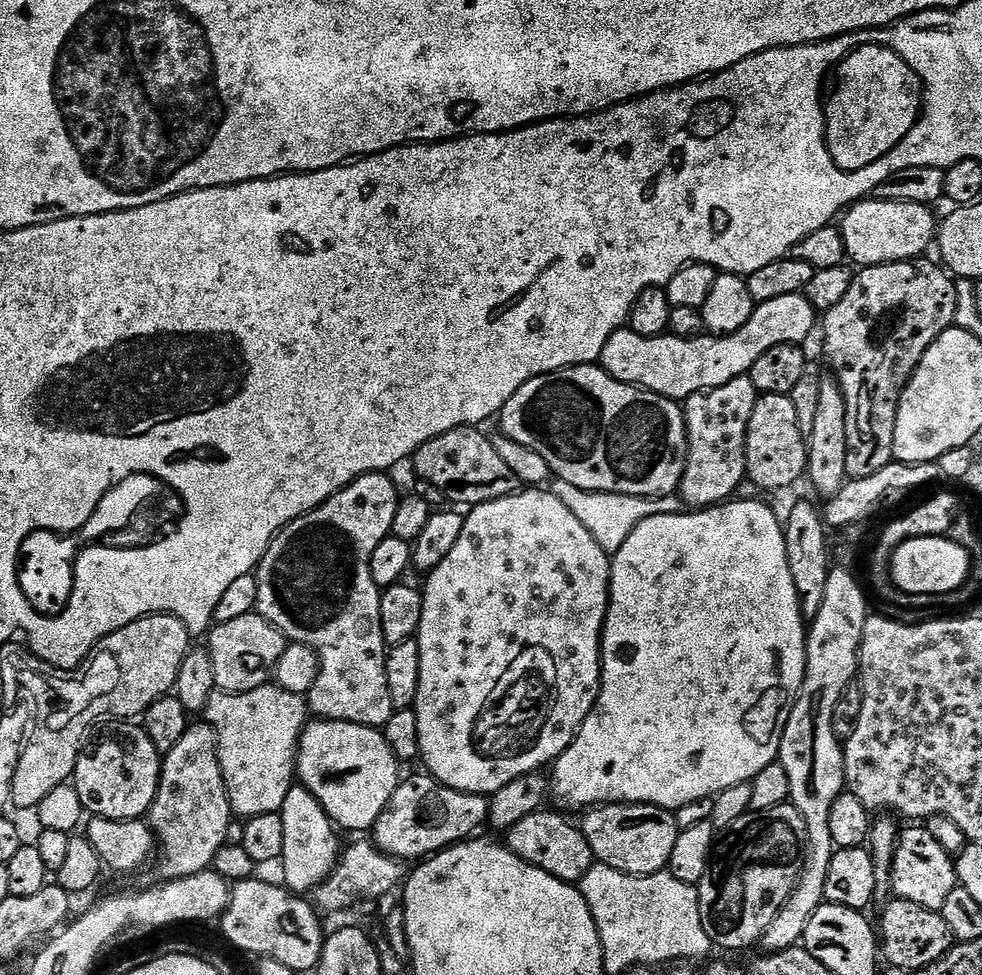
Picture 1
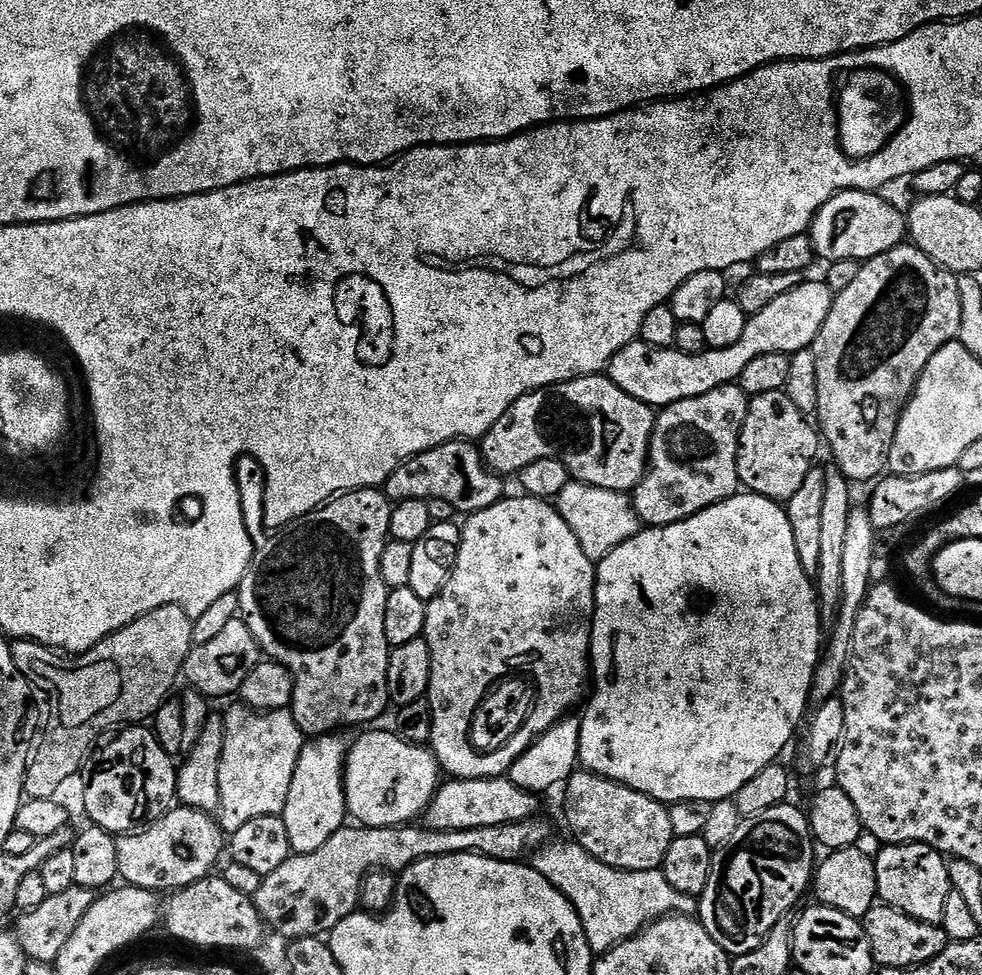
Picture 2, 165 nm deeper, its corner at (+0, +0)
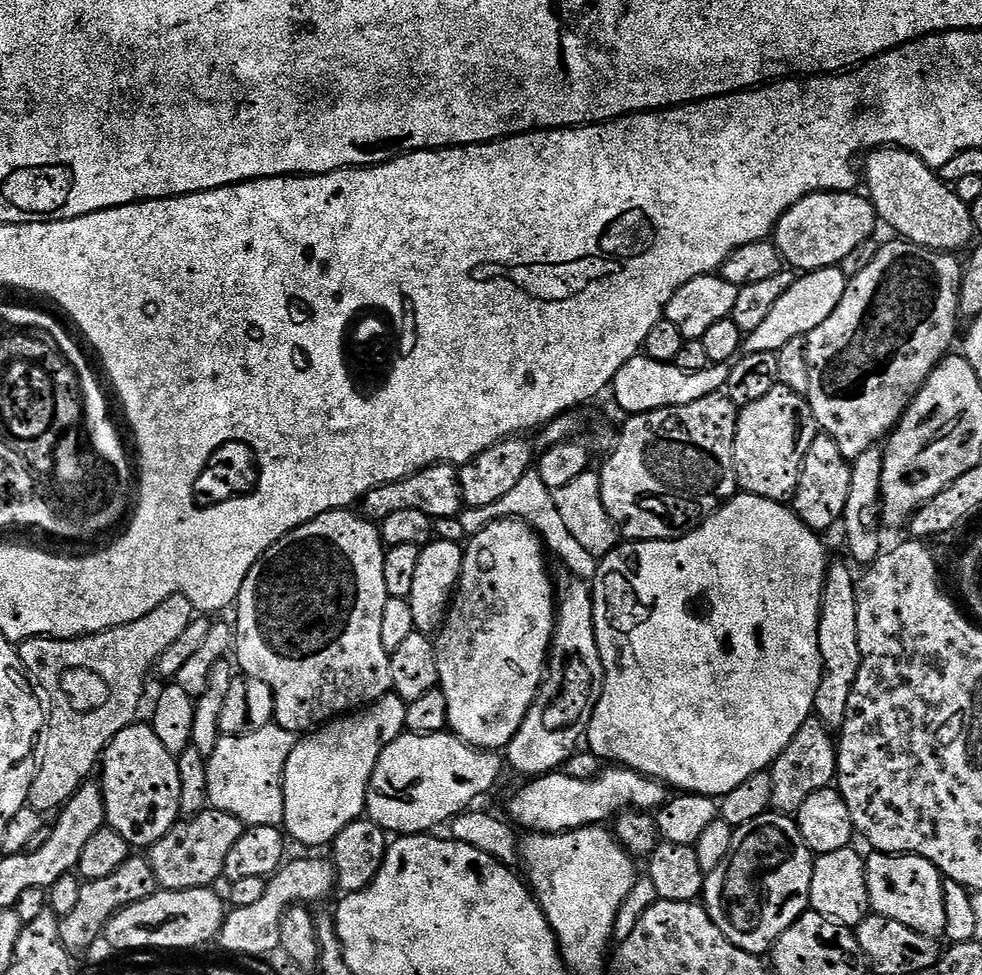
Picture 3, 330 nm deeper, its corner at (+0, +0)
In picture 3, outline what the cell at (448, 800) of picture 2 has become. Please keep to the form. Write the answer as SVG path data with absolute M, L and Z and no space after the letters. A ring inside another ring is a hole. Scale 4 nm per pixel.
M608 766L588 780L568 777L563 770L547 772L524 782L512 796L507 815L513 825L532 832L559 834L576 828L591 828L611 821L625 810L651 813L666 799L665 785L629 768Z

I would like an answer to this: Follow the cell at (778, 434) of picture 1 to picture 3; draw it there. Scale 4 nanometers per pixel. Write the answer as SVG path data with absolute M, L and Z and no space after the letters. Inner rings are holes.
M782 383L770 394L739 409L734 434L736 483L747 495L767 500L791 501L800 481L802 462L810 442L818 434L816 419L807 399Z

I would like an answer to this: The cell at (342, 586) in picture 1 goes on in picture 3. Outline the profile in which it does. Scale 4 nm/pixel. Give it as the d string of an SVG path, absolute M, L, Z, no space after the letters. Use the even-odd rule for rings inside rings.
M333 510L298 526L290 534L286 534L266 554L258 558L258 562L246 574L246 582L242 582L240 595L236 597L234 613L234 664L243 675L258 678L266 682L272 691L274 700L274 723L279 728L285 728L293 734L307 734L329 722L335 721L337 716L357 711L372 704L378 698L392 692L390 682L389 652L382 646L382 609L388 601L386 590L386 574L384 573L384 553L386 545L380 539L379 527L373 521L357 514L352 510Z

